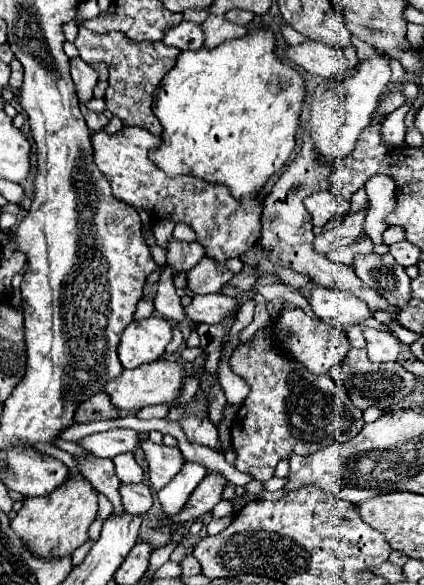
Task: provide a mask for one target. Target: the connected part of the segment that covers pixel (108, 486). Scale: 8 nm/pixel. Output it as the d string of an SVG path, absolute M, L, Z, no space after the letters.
M86 453L84 457L74 457L76 459L76 467L80 469L80 473L92 483L92 487L106 495L112 505L114 505L114 515L122 513L124 507L120 503L120 493L118 493L118 485L120 485L120 479L116 477L114 473L114 465L110 459L100 459L100 457L94 457L90 453Z

